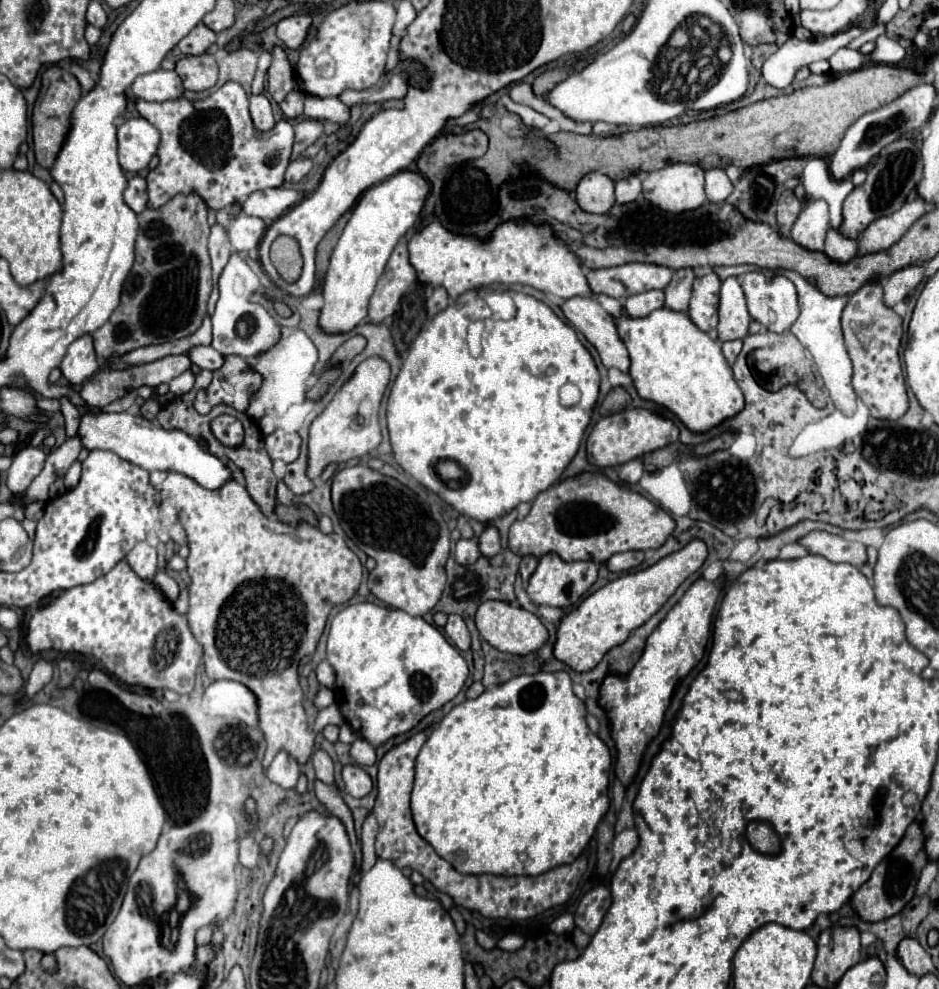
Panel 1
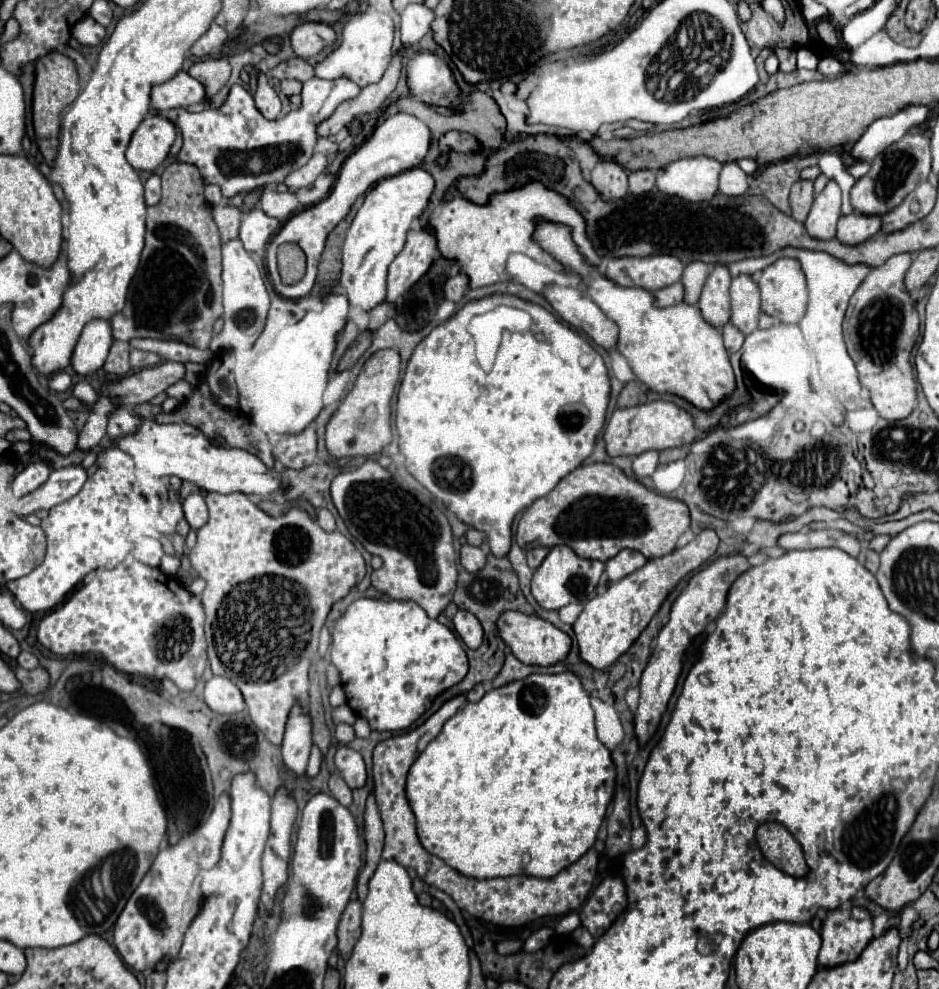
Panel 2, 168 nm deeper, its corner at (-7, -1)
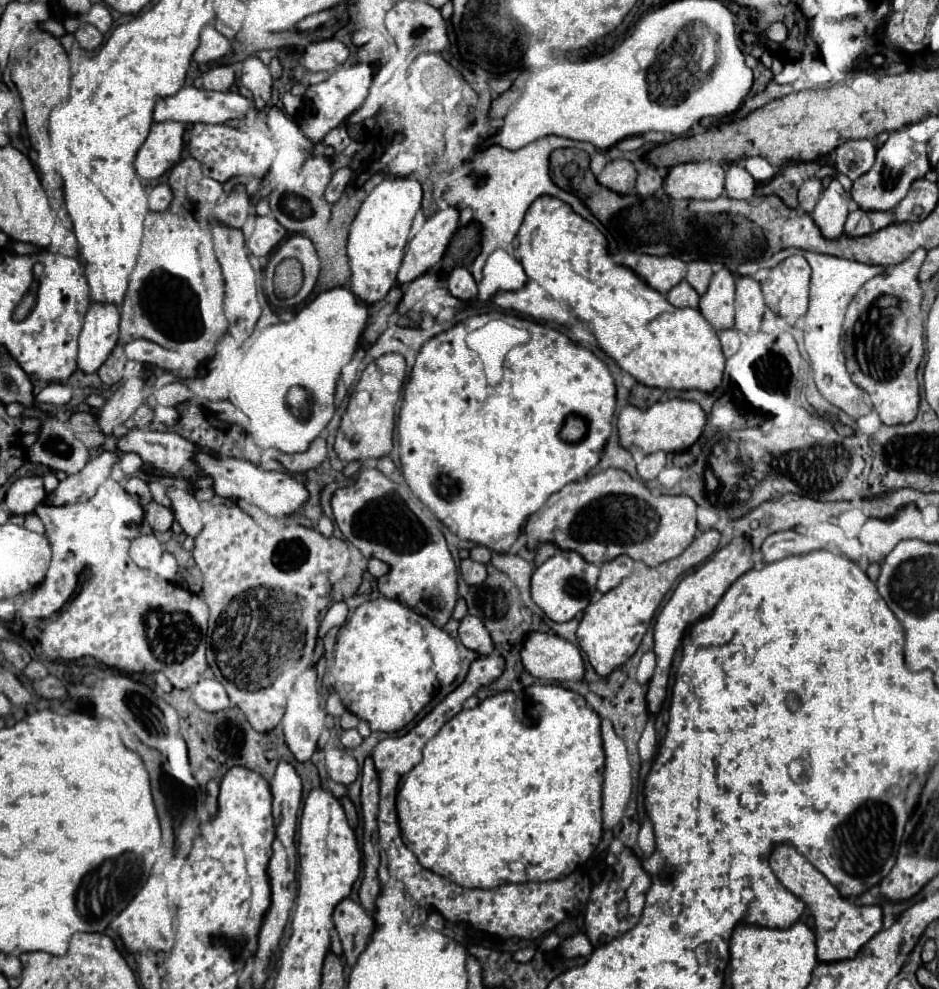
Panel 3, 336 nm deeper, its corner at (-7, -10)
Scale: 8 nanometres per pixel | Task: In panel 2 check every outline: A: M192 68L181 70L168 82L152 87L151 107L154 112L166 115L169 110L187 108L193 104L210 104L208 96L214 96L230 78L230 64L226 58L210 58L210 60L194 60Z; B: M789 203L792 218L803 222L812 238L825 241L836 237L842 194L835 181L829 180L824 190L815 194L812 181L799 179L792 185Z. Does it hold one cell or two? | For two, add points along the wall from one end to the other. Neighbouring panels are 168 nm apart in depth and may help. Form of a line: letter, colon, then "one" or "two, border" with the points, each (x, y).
A: two, border (185, 70), (204, 87), (208, 95)
B: two, border (815, 194), (810, 208), (804, 222)

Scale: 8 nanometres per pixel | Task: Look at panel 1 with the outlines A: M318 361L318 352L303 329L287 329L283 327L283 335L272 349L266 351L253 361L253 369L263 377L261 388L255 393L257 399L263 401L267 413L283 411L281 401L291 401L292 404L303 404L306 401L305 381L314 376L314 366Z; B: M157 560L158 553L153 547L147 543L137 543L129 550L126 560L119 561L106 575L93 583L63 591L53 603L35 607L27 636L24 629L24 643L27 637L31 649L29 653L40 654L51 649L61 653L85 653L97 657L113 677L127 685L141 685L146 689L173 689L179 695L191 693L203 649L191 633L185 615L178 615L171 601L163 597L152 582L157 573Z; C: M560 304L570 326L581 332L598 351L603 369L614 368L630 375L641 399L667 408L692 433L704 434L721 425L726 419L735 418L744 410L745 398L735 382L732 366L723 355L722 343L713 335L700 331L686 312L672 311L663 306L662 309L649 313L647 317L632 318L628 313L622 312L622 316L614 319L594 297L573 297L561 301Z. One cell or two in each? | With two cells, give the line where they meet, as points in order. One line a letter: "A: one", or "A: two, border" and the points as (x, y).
A: one
B: two, border (126, 560), (128, 566), (141, 579), (151, 582)
C: two, border (614, 319), (613, 322), (616, 325), (617, 335), (628, 353), (628, 374)

